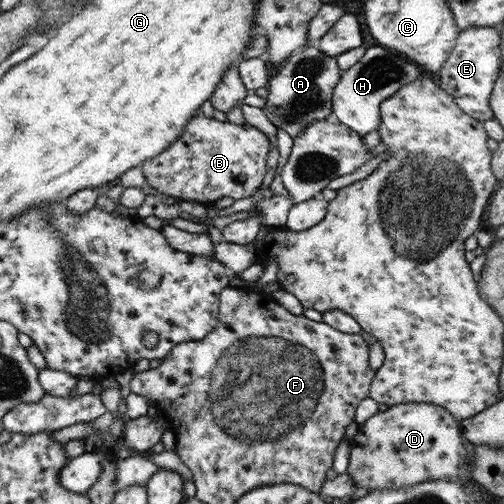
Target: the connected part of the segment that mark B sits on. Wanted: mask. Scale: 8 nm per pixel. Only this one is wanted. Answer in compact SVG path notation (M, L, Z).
M192 115L181 134L165 150L139 165L145 182L159 194L195 203L215 203L223 197L236 201L249 199L259 188L267 170L269 149L268 138L247 122L237 125Z

